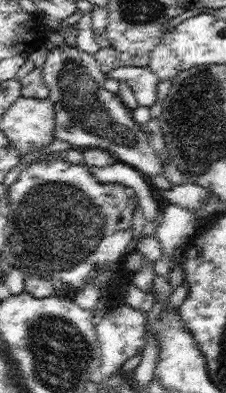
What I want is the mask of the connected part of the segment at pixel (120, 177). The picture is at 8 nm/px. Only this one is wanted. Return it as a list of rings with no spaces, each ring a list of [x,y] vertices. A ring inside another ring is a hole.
[[[70,146],[70,150],[66,150],[64,160],[72,162],[72,164],[78,164],[78,166],[86,166],[88,172],[102,184],[124,184],[124,186],[132,188],[136,192],[136,198],[142,202],[138,212],[142,212],[144,220],[148,222],[148,220],[160,218],[158,200],[152,200],[154,190],[150,188],[150,184],[146,184],[146,176],[142,176],[136,168],[132,168],[128,164],[122,164],[122,162],[116,162],[116,164],[104,166],[104,168],[96,168],[92,164],[84,162],[82,152],[84,150],[78,148],[78,146]]]

